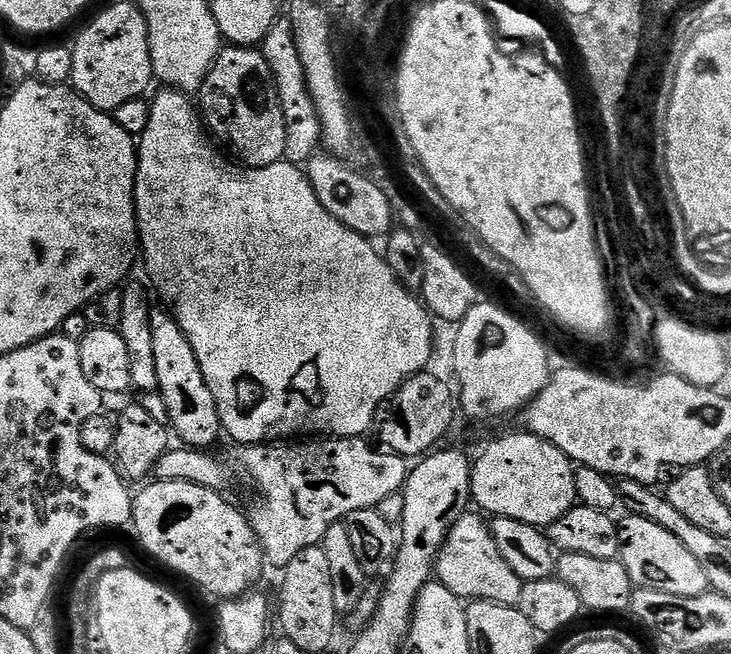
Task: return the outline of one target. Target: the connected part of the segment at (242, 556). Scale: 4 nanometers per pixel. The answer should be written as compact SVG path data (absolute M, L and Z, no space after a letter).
M156 480L143 485L141 492L134 496L131 523L136 524L140 535L140 544L156 560L161 560L168 568L181 572L188 580L193 580L200 588L205 588L212 596L235 598L243 596L253 587L260 576L262 553L260 544L252 529L249 517L244 516L228 500L220 497L221 493L214 488L194 486L190 482L175 480L166 482Z

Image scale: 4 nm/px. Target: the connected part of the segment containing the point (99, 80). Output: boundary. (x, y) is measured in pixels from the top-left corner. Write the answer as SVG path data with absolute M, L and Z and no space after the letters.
M135 3L112 4L105 12L100 12L84 28L84 33L77 38L72 48L74 66L72 67L71 87L100 112L115 114L118 106L130 102L130 98L138 98L147 93L147 88L154 84L152 74L152 59L150 58L150 42L148 41L148 27L144 13Z

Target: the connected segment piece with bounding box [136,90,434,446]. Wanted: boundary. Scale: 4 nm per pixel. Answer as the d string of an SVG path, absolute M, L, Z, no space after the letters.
M160 90L156 97L151 97L150 103L150 122L146 126L143 136L138 140L138 159L136 161L136 230L138 233L138 248L142 253L142 264L148 267L148 276L156 283L156 292L160 295L160 300L165 309L171 312L172 316L178 322L182 334L186 334L186 342L190 342L194 350L194 358L198 358L198 366L202 366L202 378L206 378L206 386L210 386L210 394L214 394L214 406L218 410L221 429L235 443L240 446L251 446L254 444L270 444L273 442L284 442L289 438L360 438L365 435L364 431L372 424L372 419L376 416L376 411L380 408L380 403L384 399L395 397L396 391L403 386L412 376L417 376L419 372L425 371L429 367L428 363L432 360L432 324L433 317L427 308L419 299L416 300L411 291L401 284L400 280L390 270L387 259L383 255L376 253L376 248L371 239L366 236L360 236L354 230L342 226L327 210L318 202L318 198L312 189L312 183L309 182L307 175L297 165L287 162L271 164L265 168L250 168L247 166L237 166L235 163L227 164L222 157L216 153L217 145L210 139L205 125L202 123L201 113L197 105L192 104L187 95L175 90Z

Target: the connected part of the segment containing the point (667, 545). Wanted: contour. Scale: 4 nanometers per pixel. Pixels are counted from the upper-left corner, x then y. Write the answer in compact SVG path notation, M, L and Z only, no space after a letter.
M631 514L625 515L620 525L619 559L626 566L626 574L630 574L636 588L662 590L662 594L678 594L682 598L694 598L698 594L709 591L706 573L698 566L698 558L670 534L670 530L662 530L658 522L650 518L642 518Z

